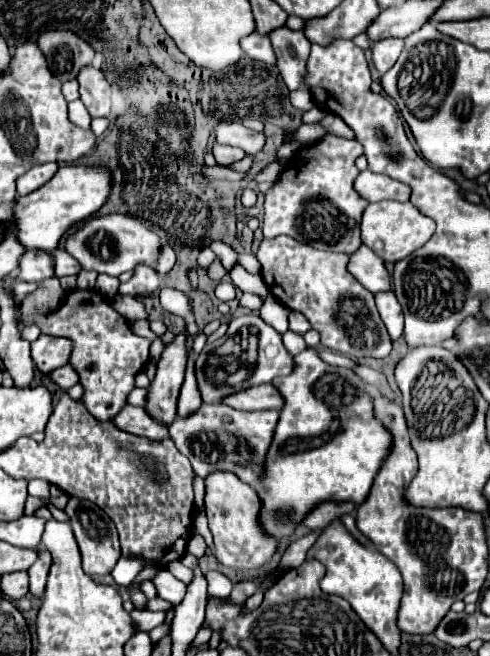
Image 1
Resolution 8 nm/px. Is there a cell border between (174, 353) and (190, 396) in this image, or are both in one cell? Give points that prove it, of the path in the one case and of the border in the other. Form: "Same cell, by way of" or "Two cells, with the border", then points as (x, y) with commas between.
Two cells, with the border (178, 416), (177, 402), (184, 382), (186, 368), (186, 335), (184, 335), (184, 333)

